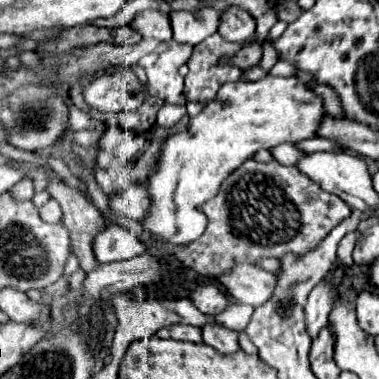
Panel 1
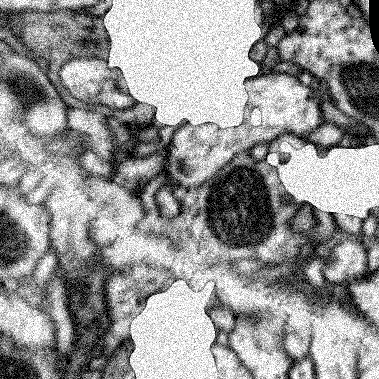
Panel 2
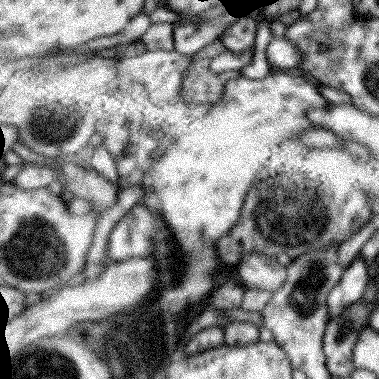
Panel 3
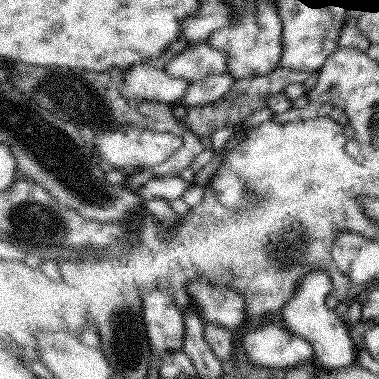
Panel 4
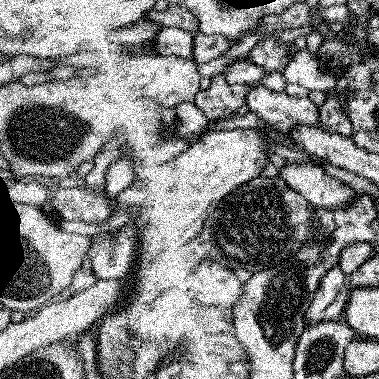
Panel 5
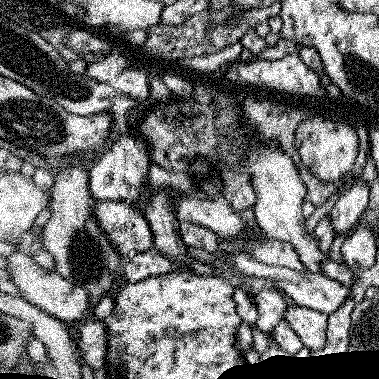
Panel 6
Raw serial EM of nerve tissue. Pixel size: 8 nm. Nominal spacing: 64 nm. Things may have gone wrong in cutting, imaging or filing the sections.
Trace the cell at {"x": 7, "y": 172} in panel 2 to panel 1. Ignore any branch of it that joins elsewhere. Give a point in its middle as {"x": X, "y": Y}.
{"x": 25, "y": 190}

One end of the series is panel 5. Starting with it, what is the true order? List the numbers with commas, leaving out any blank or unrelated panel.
5, 3, 1, 2, 4, 6

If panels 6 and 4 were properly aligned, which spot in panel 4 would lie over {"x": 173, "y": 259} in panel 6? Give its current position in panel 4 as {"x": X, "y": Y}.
{"x": 195, "y": 356}

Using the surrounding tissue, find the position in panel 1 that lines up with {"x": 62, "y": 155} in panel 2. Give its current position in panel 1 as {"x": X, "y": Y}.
{"x": 81, "y": 181}

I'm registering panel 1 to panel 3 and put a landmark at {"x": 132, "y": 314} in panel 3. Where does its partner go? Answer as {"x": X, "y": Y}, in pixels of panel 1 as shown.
{"x": 109, "y": 298}

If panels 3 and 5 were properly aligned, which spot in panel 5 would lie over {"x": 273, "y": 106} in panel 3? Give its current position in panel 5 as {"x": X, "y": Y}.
{"x": 283, "y": 127}

